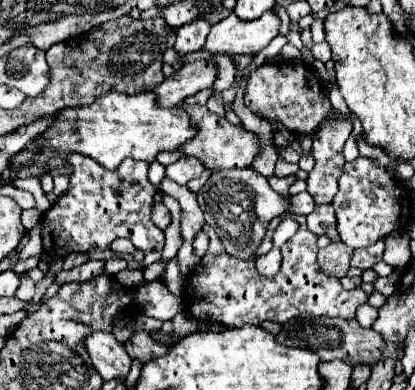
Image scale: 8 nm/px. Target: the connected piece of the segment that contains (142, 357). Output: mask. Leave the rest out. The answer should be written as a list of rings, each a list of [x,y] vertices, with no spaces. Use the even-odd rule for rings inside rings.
[[[135,333],[135,339],[129,339],[125,343],[125,349],[131,355],[131,359],[137,359],[141,365],[149,363],[155,357],[167,355],[171,351],[171,347],[173,347],[173,343],[167,345],[167,343],[153,341],[149,333]]]

